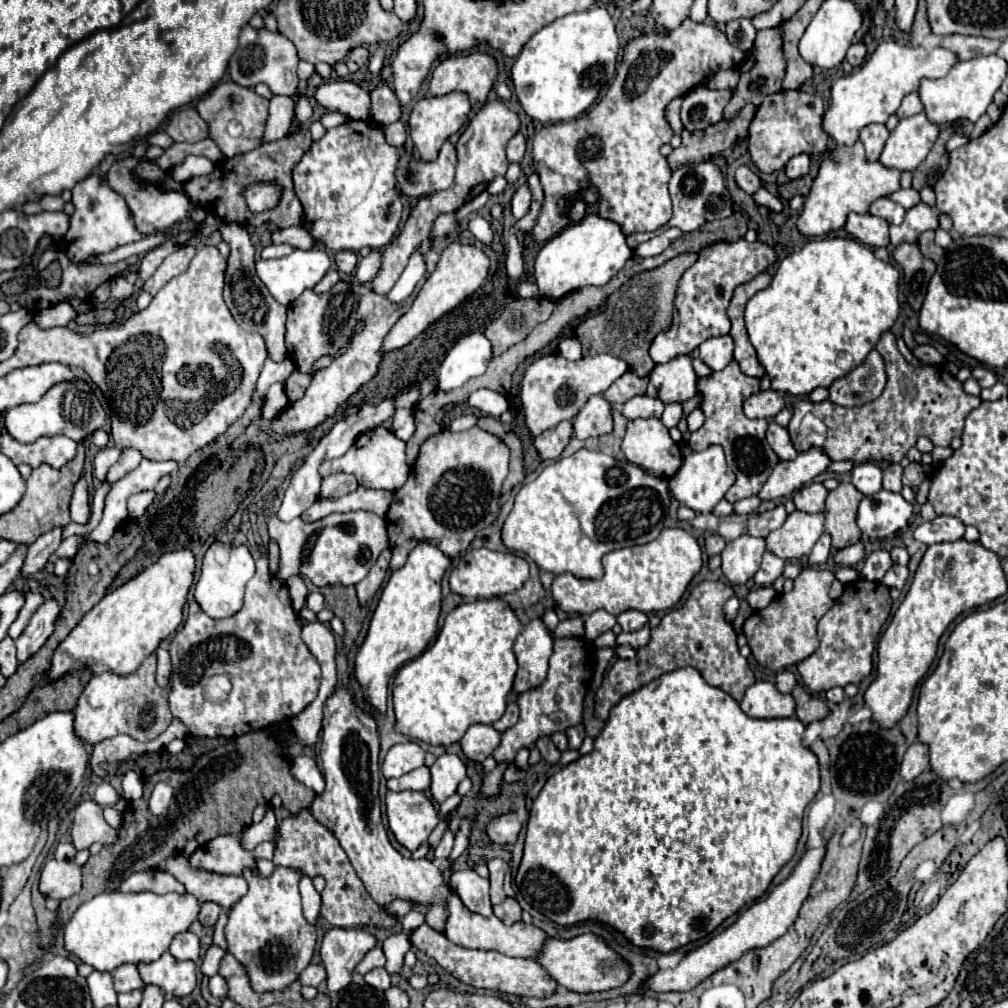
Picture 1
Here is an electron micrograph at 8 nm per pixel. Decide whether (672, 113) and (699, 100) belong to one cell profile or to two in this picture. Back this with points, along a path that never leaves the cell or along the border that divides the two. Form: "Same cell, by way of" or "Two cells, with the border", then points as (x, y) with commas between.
Two cells, with the border (684, 130), (684, 126), (682, 125), (681, 120), (681, 106), (684, 102), (684, 99), (687, 97), (687, 94)

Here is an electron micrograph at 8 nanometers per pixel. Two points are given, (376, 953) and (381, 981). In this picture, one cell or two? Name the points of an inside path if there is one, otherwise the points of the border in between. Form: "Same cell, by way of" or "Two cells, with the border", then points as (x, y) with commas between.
Two cells, with the border (364, 976), (366, 973), (368, 973), (368, 971), (372, 971), (372, 969), (377, 969), (378, 967), (384, 968)

